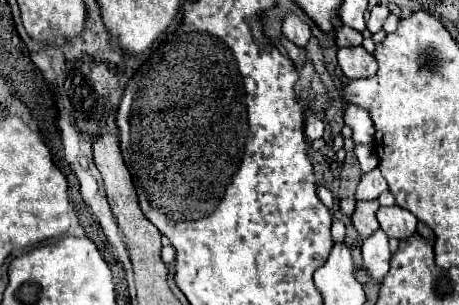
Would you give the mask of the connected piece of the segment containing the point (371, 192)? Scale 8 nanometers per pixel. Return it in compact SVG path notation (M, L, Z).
M375 168L371 170L369 174L363 174L359 186L357 186L357 192L355 192L355 200L375 200L379 198L385 190L389 190L385 178L381 176L381 172Z

